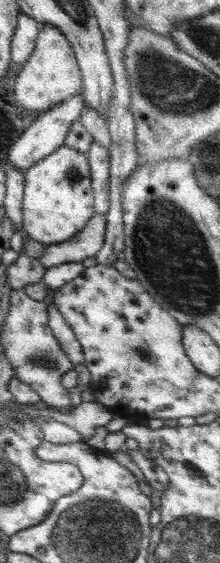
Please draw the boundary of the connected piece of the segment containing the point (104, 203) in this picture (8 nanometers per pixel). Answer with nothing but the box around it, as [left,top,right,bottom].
[87,142,109,216]

